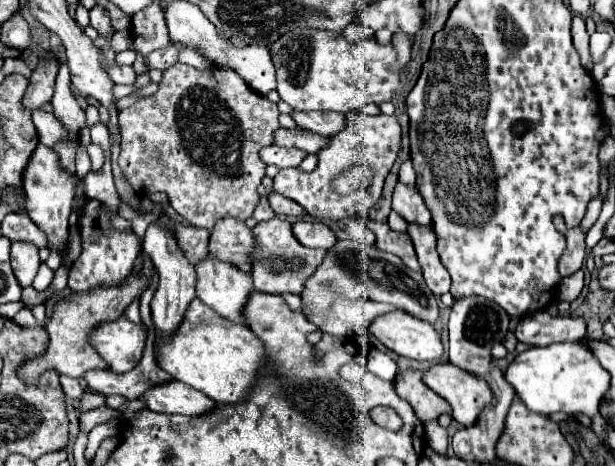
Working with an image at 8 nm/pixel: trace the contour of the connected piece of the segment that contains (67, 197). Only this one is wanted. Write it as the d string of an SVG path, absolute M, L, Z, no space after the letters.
M38 144L36 152L32 154L32 160L28 162L28 168L24 170L26 212L46 232L48 246L54 246L58 252L64 250L64 244L68 240L68 218L72 214L72 206L76 200L76 186L78 176L68 176L68 172L60 168L60 158L56 156L56 152L52 152L52 148Z

